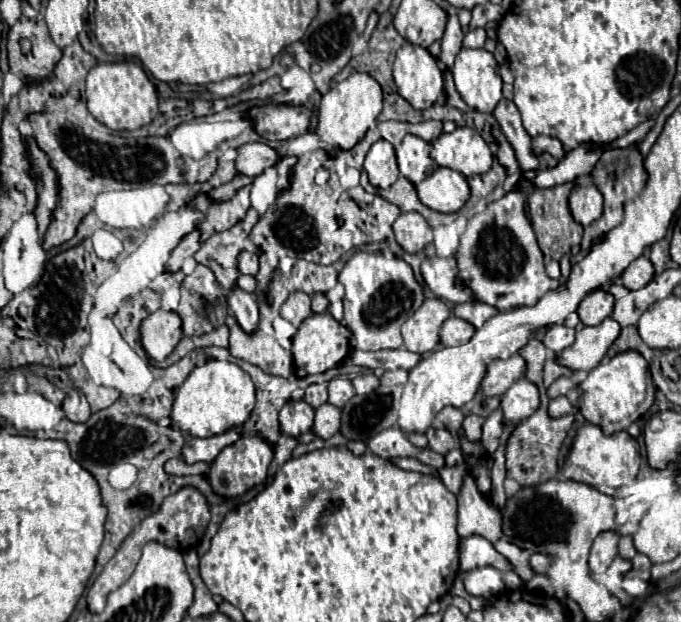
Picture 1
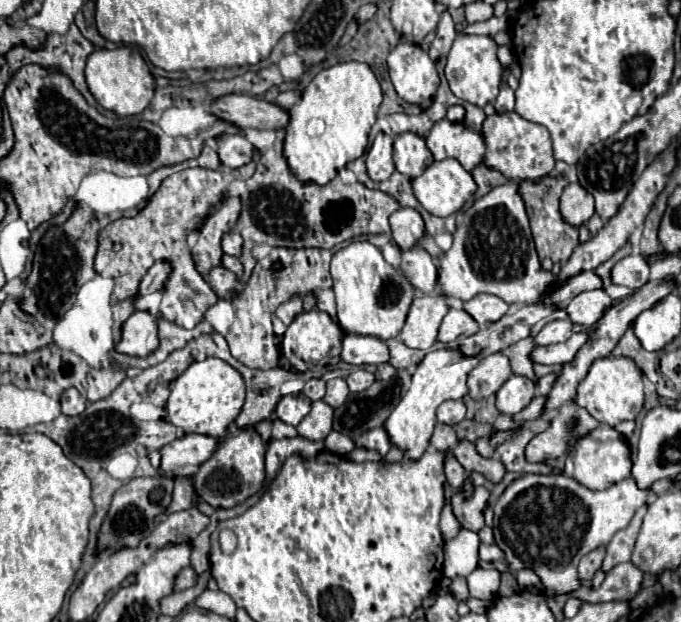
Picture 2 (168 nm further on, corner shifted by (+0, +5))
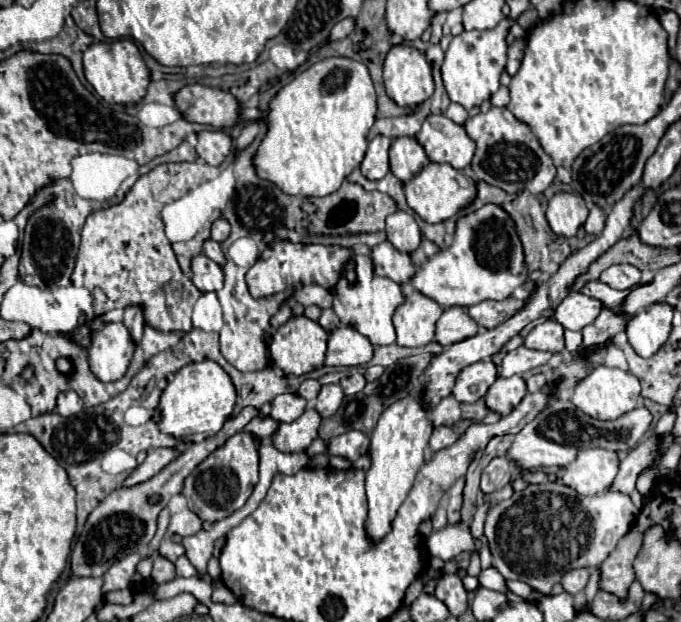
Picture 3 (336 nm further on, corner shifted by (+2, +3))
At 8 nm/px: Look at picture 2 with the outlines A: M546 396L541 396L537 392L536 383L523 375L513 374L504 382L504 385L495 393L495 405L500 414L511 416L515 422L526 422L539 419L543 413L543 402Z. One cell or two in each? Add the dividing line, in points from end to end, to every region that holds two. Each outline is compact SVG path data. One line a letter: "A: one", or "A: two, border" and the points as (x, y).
A: two, border (538, 393), (526, 406), (510, 415)

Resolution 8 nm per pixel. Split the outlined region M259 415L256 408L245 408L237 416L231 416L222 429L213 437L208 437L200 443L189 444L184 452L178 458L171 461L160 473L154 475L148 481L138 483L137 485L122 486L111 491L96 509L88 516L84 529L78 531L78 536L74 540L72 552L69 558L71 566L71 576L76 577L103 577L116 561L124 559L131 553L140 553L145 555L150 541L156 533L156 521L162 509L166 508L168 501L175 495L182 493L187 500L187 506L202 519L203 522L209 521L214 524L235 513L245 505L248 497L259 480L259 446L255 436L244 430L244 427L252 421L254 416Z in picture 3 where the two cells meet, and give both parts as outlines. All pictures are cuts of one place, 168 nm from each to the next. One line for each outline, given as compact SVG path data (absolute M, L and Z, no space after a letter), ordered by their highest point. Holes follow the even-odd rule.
M245 408L237 416L231 416L222 429L213 437L208 437L200 443L189 444L178 458L171 461L160 473L154 475L148 481L137 485L122 486L111 491L96 509L88 516L84 529L78 531L78 536L74 540L72 552L69 558L71 566L71 576L76 577L103 577L116 561L124 559L131 553L145 555L150 541L156 533L156 521L162 509L166 508L168 501L175 495L181 493L188 474L192 473L204 461L210 453L219 449L226 440L233 437L235 433L244 430L244 427L252 421L254 416L259 415L256 408Z
M247 430L230 437L224 445L210 453L185 479L181 491L187 506L202 519L214 524L245 505L259 480L259 441Z

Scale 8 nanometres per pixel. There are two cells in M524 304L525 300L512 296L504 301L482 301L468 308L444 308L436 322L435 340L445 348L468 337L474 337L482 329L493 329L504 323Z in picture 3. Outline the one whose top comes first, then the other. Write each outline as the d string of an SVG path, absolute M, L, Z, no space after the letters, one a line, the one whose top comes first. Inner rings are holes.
M512 296L504 301L482 301L466 308L466 311L482 329L493 329L512 317L524 304L525 300Z
M444 308L442 315L436 322L435 340L441 347L449 347L458 341L464 341L468 337L474 337L482 330L476 321L469 317L466 308Z

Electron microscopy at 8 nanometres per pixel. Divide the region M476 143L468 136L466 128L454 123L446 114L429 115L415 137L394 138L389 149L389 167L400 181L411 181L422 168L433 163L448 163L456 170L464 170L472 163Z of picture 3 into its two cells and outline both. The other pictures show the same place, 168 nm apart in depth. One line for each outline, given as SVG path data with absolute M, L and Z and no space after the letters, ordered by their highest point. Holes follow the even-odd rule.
M446 114L429 115L415 138L424 147L424 151L431 162L448 163L456 170L464 170L470 166L476 151L476 143L468 136L466 128L454 123L454 121L446 117Z
M415 137L394 138L389 149L389 167L400 181L411 181L422 168L430 164L424 147Z

